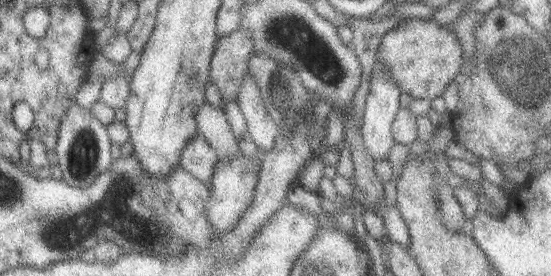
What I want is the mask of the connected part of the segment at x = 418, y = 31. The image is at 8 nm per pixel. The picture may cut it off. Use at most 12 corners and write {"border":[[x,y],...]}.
{"border":[[409,18],[383,35],[376,62],[425,105],[456,80],[460,42]]}

